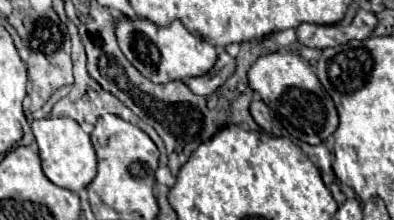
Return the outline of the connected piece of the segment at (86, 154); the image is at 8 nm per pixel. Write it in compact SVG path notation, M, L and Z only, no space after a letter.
M72 118L34 120L32 132L40 148L42 170L50 182L66 190L72 190L72 192L78 192L92 182L92 176L96 176L96 152L90 142L90 136L80 128L76 120Z

